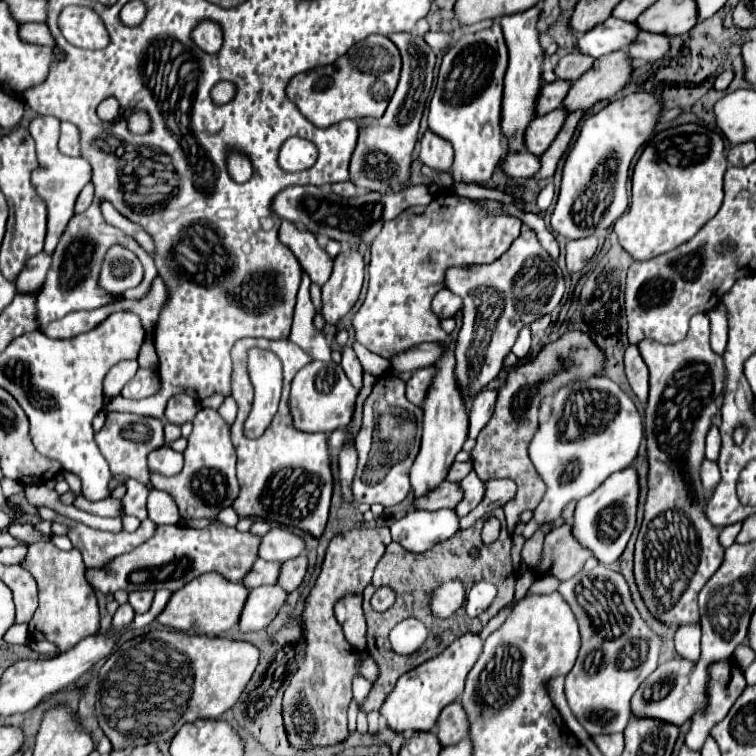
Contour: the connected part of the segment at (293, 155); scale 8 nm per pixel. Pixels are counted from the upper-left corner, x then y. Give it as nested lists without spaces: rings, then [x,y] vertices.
[[[291,137],[287,142],[283,142],[277,156],[277,162],[285,172],[303,170],[303,166],[313,166],[315,160],[317,160],[315,145],[297,137]]]

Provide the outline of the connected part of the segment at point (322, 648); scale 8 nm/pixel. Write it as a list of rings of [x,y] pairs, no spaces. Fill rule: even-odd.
[[[359,528],[335,536],[327,548],[321,574],[311,590],[305,612],[303,628],[307,638],[307,656],[303,666],[291,678],[283,696],[283,718],[289,734],[289,742],[295,748],[311,748],[317,744],[337,744],[347,738],[347,706],[353,698],[353,676],[359,674],[371,684],[379,678],[377,662],[365,654],[361,656],[345,638],[341,624],[335,618],[335,604],[347,594],[359,594],[371,582],[373,570],[381,560],[387,544],[391,542],[389,528]]]

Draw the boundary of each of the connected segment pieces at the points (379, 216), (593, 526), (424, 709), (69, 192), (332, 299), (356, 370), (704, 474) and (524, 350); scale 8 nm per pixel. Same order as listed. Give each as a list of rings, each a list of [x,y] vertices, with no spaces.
[[[425,184],[407,186],[389,196],[383,192],[369,192],[365,196],[355,196],[355,198],[337,196],[327,188],[323,194],[323,190],[317,186],[289,186],[273,198],[271,212],[275,216],[279,216],[281,220],[289,220],[289,222],[313,232],[315,236],[323,234],[331,240],[345,242],[349,246],[359,246],[361,242],[365,246],[371,246],[373,240],[377,238],[377,234],[381,232],[383,222],[387,222],[387,218],[391,220],[395,216],[399,216],[399,212],[403,212],[405,208],[415,206],[415,204],[427,206],[427,204],[431,204],[431,200],[433,200],[433,196],[427,194]]]
[[[631,466],[625,468],[623,472],[617,472],[615,476],[609,476],[605,484],[601,484],[595,492],[577,502],[573,522],[575,538],[585,548],[589,548],[601,564],[611,564],[619,560],[635,530],[637,504],[639,504],[639,476],[637,470]]]
[[[463,634],[455,642],[451,642],[441,654],[427,660],[425,664],[413,668],[411,672],[403,674],[395,686],[395,690],[387,696],[385,704],[381,706],[381,714],[395,732],[405,730],[435,730],[439,712],[455,702],[463,694],[465,678],[471,666],[477,662],[479,654],[483,652],[483,640],[479,634]]]
[[[37,116],[29,124],[29,132],[37,146],[37,168],[31,174],[31,184],[39,198],[47,204],[47,236],[45,236],[45,252],[51,254],[55,250],[55,244],[59,236],[63,234],[63,228],[73,216],[73,204],[81,188],[91,180],[91,166],[81,158],[69,158],[59,152],[57,140],[59,140],[59,120],[55,116]]]
[[[351,250],[349,254],[341,252],[337,258],[335,258],[335,264],[333,264],[333,274],[331,278],[325,282],[325,286],[321,288],[323,290],[323,318],[327,324],[339,324],[339,320],[343,320],[347,316],[347,312],[355,306],[355,302],[359,300],[359,294],[361,294],[361,286],[363,286],[363,256],[357,252],[357,250]]]
[[[345,346],[341,366],[343,366],[347,378],[351,380],[351,384],[361,392],[363,390],[363,368],[361,368],[361,364],[359,364],[359,360],[357,360],[357,356],[355,356],[351,346]]]
[[[703,458],[701,464],[703,464],[701,466],[701,484],[707,492],[711,492],[711,488],[719,482],[719,468],[717,468],[715,462],[711,462],[707,458]]]
[[[525,326],[525,328],[521,328],[521,332],[519,332],[519,336],[517,336],[515,346],[513,346],[511,352],[513,352],[517,358],[525,358],[525,356],[529,354],[529,348],[531,348],[531,332],[529,332],[529,328]]]

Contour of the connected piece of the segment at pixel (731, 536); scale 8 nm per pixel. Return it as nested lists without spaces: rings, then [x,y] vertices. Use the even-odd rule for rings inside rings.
[[[737,522],[721,530],[721,534],[719,534],[719,542],[721,542],[723,548],[729,548],[729,546],[735,542],[735,536],[737,536],[737,532],[740,532],[741,527],[742,522]]]

